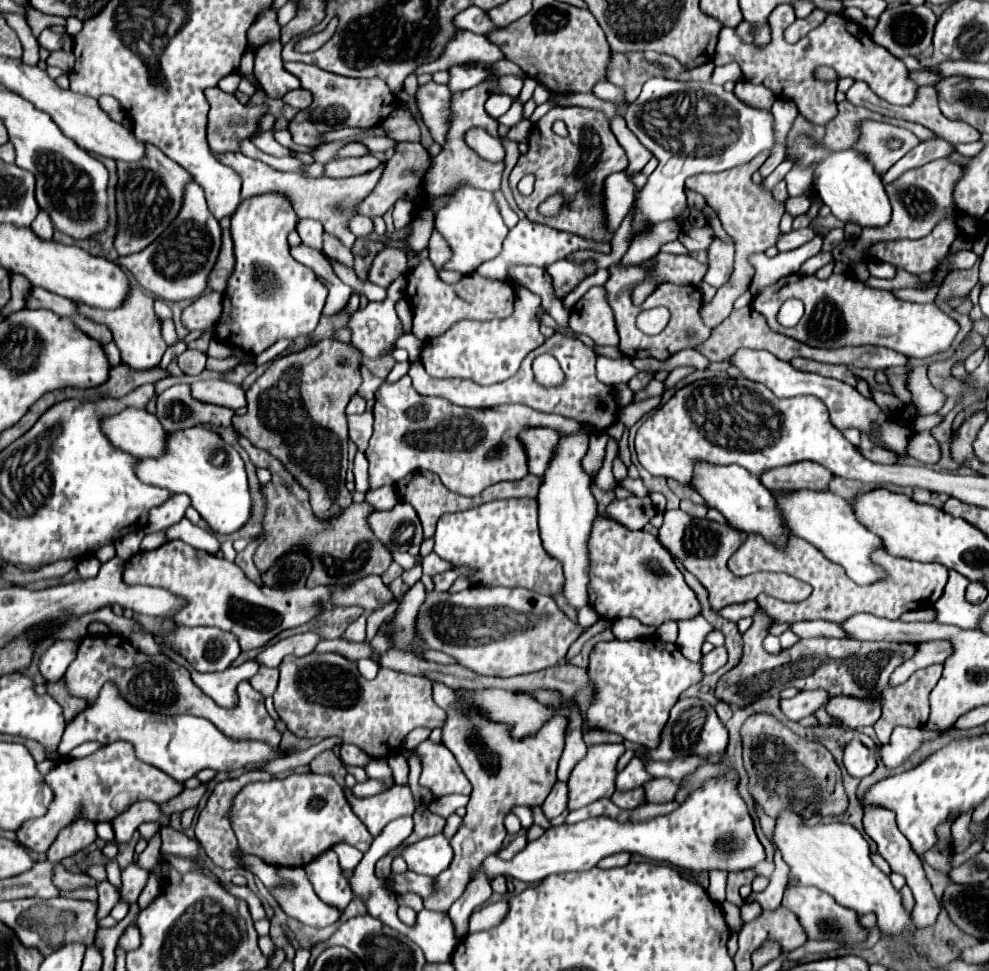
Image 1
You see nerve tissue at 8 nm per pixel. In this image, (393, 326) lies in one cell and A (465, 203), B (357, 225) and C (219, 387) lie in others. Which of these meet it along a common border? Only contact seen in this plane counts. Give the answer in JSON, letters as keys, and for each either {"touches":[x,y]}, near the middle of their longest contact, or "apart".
{"A":"apart","B":"apart","C":"apart"}

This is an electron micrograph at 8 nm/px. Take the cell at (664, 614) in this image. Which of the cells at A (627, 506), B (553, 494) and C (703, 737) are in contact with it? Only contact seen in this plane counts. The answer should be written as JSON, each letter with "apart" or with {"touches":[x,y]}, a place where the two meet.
{"A":{"touches":[621,523]},"B":{"touches":[588,558]},"C":"apart"}

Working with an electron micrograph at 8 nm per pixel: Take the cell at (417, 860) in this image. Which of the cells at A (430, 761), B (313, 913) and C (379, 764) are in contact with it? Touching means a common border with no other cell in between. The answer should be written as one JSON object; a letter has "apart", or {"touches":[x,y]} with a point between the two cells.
{"A":"apart","B":"apart","C":"apart"}

